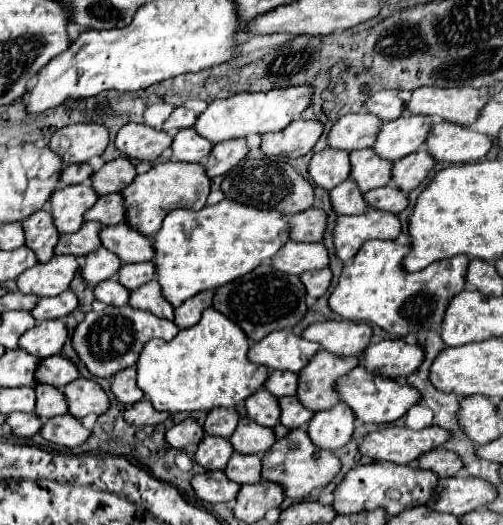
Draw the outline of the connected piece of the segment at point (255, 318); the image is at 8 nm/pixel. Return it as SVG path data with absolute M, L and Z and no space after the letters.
M265 261L255 271L219 287L215 291L213 307L233 319L255 343L277 329L293 329L307 313L305 295L305 285L297 275L281 273L269 261Z

